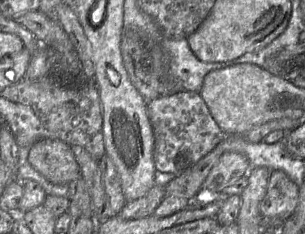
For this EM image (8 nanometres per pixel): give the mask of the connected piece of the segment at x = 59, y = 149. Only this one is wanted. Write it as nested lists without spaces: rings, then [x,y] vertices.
[[[41,139],[29,147],[32,167],[54,184],[69,184],[81,176],[70,145],[59,139]]]

